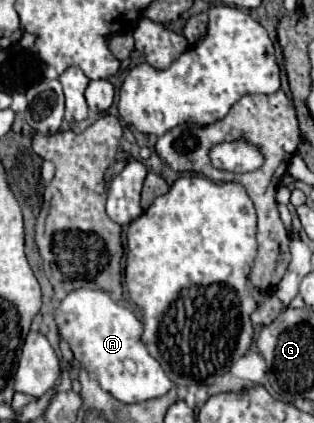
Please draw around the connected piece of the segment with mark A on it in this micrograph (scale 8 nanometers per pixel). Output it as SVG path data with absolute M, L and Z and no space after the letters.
M73 291L73 293L69 293L55 307L55 325L57 325L57 335L69 343L73 357L83 365L83 369L93 373L95 379L101 383L101 387L105 391L109 391L121 403L149 401L149 399L165 395L173 387L173 383L167 379L167 375L163 375L163 369L159 367L159 363L155 363L155 359L151 359L147 349L139 341L141 333L143 333L141 321L133 315L131 309L115 303L107 293L103 293L103 291Z

